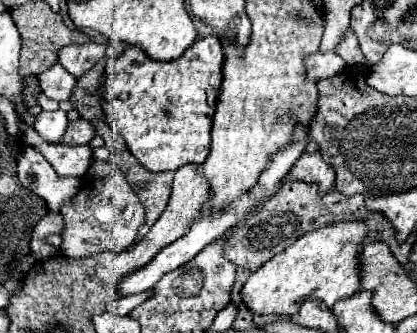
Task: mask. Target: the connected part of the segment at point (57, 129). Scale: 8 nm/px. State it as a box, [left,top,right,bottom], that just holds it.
[34,111,68,145]

